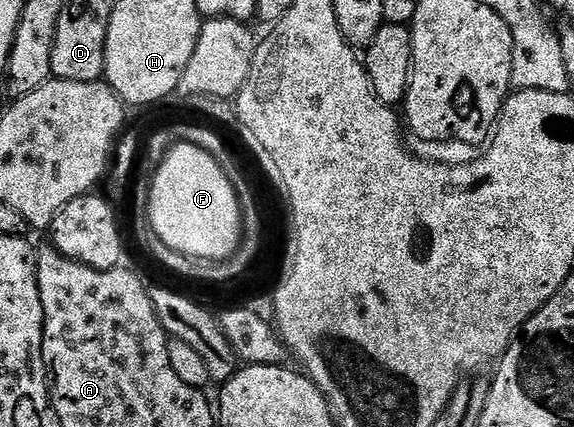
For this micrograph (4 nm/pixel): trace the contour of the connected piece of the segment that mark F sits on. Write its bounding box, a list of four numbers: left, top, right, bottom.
[148,142,243,262]

